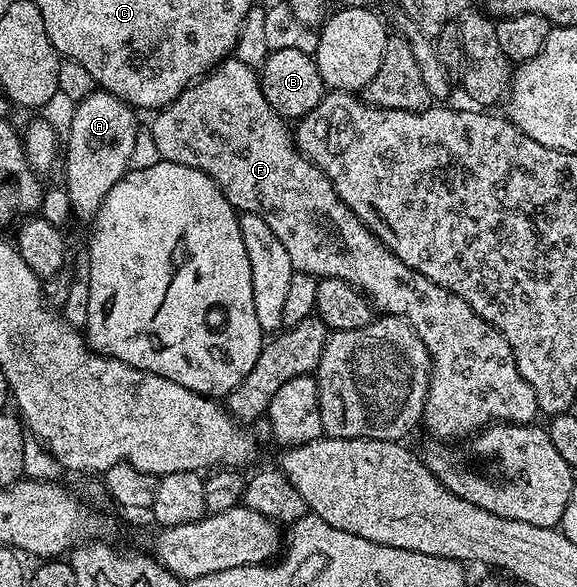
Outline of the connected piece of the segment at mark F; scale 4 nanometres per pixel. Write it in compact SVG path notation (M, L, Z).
M235 55L229 56L153 117L156 118L150 132L161 161L182 163L202 171L223 191L237 211L256 213L266 219L266 227L270 227L270 231L278 235L282 247L286 247L295 272L308 273L317 279L342 279L360 290L381 314L403 317L411 325L432 360L422 425L432 432L433 438L452 443L457 439L467 439L493 423L526 425L537 420L534 387L522 379L514 363L510 343L506 343L500 332L478 316L465 301L458 299L458 295L406 267L406 263L394 256L364 226L364 222L358 220L354 211L342 203L328 176L300 152L289 122L278 116L270 103L266 103L257 70L239 61Z

